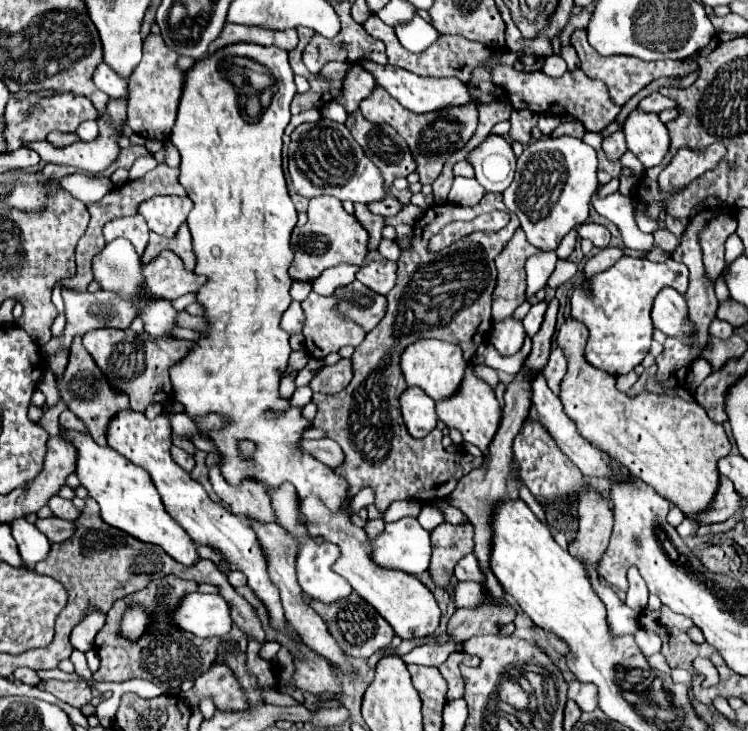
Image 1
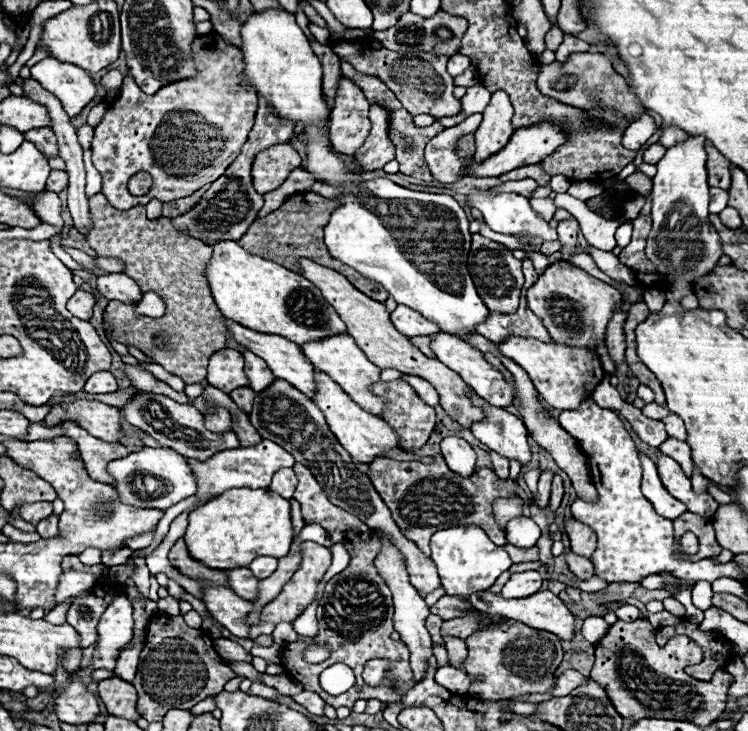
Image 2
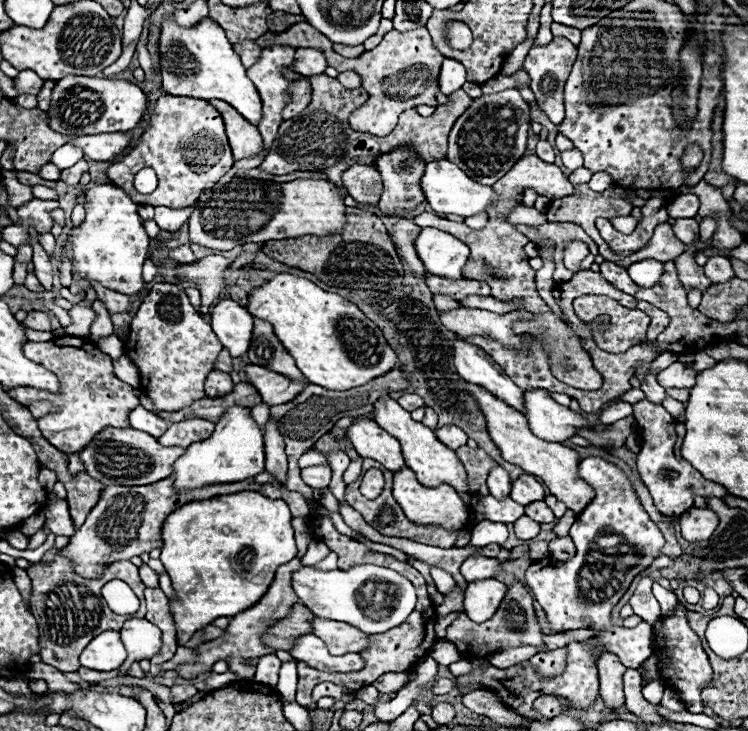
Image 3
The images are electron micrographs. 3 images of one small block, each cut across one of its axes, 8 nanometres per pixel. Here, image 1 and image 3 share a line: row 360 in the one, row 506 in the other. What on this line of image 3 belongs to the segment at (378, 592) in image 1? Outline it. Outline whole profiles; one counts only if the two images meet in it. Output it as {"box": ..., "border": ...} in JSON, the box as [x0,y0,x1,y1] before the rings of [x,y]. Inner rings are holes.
{"box":[162,490,298,644],"border":[[[246,490],[238,494],[226,494],[222,498],[208,498],[198,502],[188,502],[162,522],[162,564],[170,574],[172,588],[176,598],[168,604],[168,610],[174,618],[178,630],[178,642],[186,644],[190,636],[214,622],[216,618],[232,618],[256,602],[266,594],[270,584],[274,582],[276,570],[282,564],[288,564],[296,558],[298,548],[294,540],[294,530],[290,524],[290,510],[288,504],[282,500],[270,500],[260,492]]]}

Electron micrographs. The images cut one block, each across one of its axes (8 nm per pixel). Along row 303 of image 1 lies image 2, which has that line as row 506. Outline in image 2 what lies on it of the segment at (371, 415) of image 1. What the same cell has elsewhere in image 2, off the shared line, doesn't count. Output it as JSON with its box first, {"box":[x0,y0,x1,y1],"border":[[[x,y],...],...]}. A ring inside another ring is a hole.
{"box":[368,454,518,556],"border":[[[442,454],[434,456],[434,462],[398,462],[390,458],[378,458],[370,464],[368,470],[374,488],[386,502],[392,512],[394,522],[400,526],[402,534],[414,542],[426,556],[430,556],[430,536],[438,530],[456,526],[456,522],[466,520],[466,524],[480,526],[498,546],[506,544],[504,532],[494,522],[492,504],[496,498],[514,498],[518,496],[518,482],[510,478],[498,478],[492,468],[476,468],[470,476],[460,476],[452,472]]]}

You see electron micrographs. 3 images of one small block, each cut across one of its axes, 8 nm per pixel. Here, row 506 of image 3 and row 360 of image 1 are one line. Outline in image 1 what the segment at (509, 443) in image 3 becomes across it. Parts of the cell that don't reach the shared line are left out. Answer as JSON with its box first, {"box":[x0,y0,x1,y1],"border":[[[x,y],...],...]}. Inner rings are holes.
{"box":[556,316,730,514],"border":[[[570,316],[560,326],[556,338],[568,360],[560,400],[566,414],[578,424],[578,432],[682,512],[694,514],[706,508],[718,486],[720,474],[716,464],[720,458],[730,456],[730,440],[722,424],[712,422],[704,408],[696,402],[686,402],[678,396],[648,390],[636,396],[618,392],[614,376],[586,364],[586,336],[588,328]]]}

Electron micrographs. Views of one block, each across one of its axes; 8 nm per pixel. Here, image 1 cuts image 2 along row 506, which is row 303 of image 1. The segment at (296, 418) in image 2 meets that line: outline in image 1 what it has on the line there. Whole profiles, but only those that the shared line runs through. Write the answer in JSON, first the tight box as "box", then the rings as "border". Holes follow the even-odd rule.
{"box":[334,280,386,332],"border":[[[358,280],[350,286],[338,288],[334,296],[338,298],[338,312],[358,322],[366,332],[376,328],[386,314],[386,296],[370,292],[370,288],[366,288]]]}

